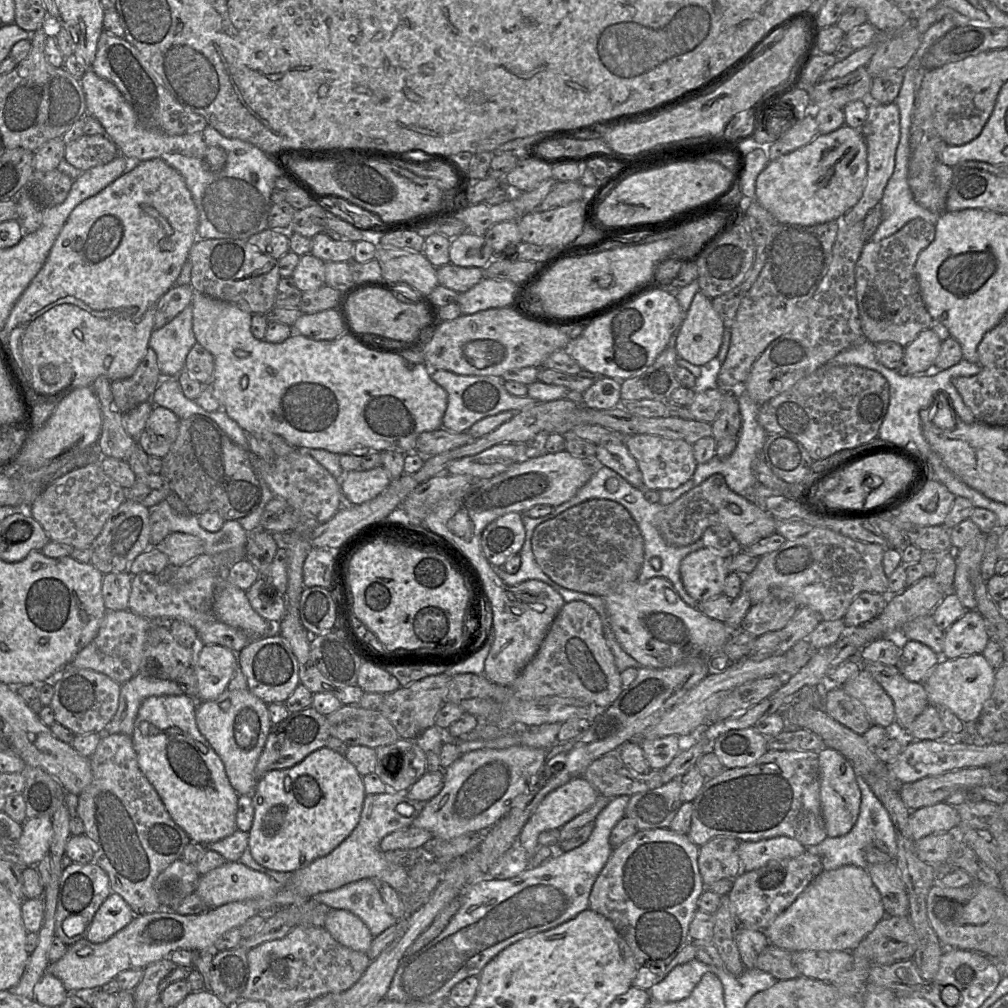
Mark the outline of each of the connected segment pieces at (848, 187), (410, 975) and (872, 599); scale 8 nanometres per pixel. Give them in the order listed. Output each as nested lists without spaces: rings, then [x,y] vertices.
[[[844,124],[770,161],[756,179],[756,201],[784,224],[813,226],[841,218],[859,201],[866,182],[867,147],[860,130]]]
[[[630,796],[611,798],[598,814],[589,838],[579,847],[555,854],[538,867],[528,867],[519,875],[505,880],[484,877],[465,888],[462,904],[445,929],[416,953],[404,956],[393,976],[385,999],[401,1003],[435,1003],[447,1000],[451,989],[469,976],[479,976],[485,965],[511,944],[539,932],[552,929],[589,909],[589,897],[599,873],[613,847],[609,837],[614,826],[625,817]]]
[[[862,592],[849,606],[843,621],[847,628],[855,628],[878,616],[888,602],[888,595]]]

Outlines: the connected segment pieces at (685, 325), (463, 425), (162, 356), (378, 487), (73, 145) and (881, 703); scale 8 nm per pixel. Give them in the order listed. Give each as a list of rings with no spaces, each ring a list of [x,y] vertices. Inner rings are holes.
[[[697,292],[675,337],[679,358],[693,365],[704,366],[717,357],[725,326],[715,311],[712,299]]]
[[[431,370],[431,378],[443,387],[448,394],[447,408],[443,416],[442,427],[454,433],[462,433],[468,431],[469,428],[476,422],[493,415],[497,415],[505,411],[519,412],[524,408],[532,408],[539,403],[546,403],[537,401],[528,396],[518,397],[510,394],[504,387],[501,377],[489,376],[466,376],[458,375],[447,370]]]
[[[187,305],[174,319],[152,331],[149,339],[162,376],[178,376],[185,369],[188,352],[196,343],[193,332],[193,308]]]
[[[382,465],[364,471],[344,472],[340,479],[344,504],[361,504],[373,499],[382,493],[391,481]]]
[[[82,135],[65,144],[65,159],[81,171],[110,163],[119,155],[116,144],[106,135]]]
[[[861,669],[842,688],[864,705],[872,725],[884,728],[892,725],[895,720],[893,701],[868,671]]]

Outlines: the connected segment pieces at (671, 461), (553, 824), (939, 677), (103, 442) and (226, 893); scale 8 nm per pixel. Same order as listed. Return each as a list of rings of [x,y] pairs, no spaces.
[[[632,435],[626,441],[626,447],[636,460],[643,476],[645,489],[661,491],[676,489],[692,479],[697,462],[693,453],[693,445],[684,440],[672,440],[658,435]]]
[[[583,777],[572,779],[568,783],[551,791],[539,803],[523,826],[518,836],[517,846],[531,857],[539,847],[538,836],[541,832],[560,829],[573,818],[589,809],[596,802],[598,796],[597,790]]]
[[[982,654],[942,658],[925,679],[930,704],[949,708],[964,724],[976,721],[994,687],[995,669]]]
[[[99,376],[90,387],[98,399],[102,415],[101,432],[98,438],[102,456],[127,460],[136,442],[123,427],[123,413],[114,402],[111,381],[105,376]]]
[[[239,861],[228,862],[200,876],[196,891],[208,908],[236,901],[272,896],[280,885],[270,876]]]

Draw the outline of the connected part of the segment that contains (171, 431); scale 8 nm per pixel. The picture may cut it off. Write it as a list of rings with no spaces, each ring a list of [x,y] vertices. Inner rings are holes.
[[[154,406],[139,436],[139,445],[146,454],[163,458],[177,437],[179,421],[171,410]]]

